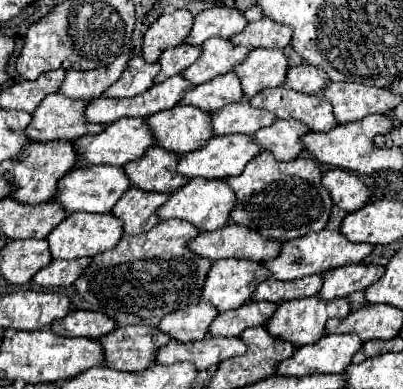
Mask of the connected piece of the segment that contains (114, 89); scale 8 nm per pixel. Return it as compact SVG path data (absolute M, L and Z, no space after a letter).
M136 55L134 59L130 59L126 71L122 71L120 79L110 85L102 95L104 97L130 97L130 95L138 95L142 91L146 91L148 87L152 87L152 79L156 77L156 73L160 71L158 63L148 65L140 55Z

